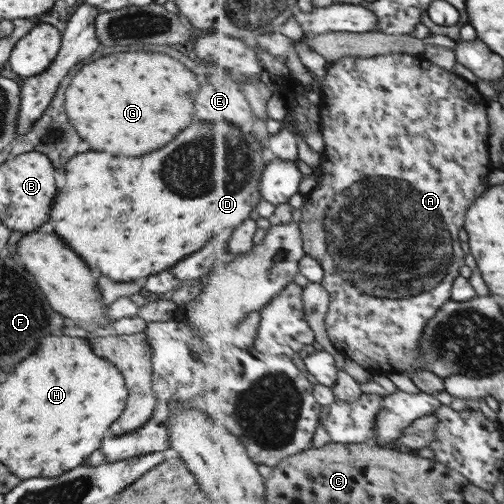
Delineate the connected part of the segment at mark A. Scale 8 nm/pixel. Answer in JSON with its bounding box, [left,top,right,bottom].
[300,53,490,373]

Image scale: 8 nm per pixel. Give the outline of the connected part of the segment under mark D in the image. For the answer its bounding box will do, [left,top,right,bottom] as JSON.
[47,122,267,282]

